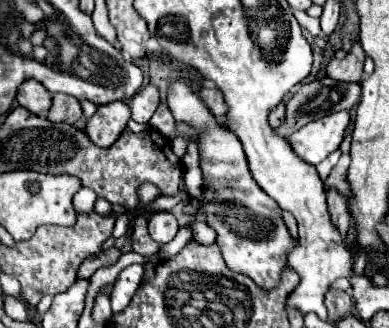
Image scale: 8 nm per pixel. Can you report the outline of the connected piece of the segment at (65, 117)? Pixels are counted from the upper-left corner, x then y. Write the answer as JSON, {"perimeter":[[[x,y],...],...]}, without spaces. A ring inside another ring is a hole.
{"perimeter":[[[55,94],[53,104],[47,112],[47,120],[51,122],[65,122],[65,124],[75,124],[83,116],[79,100],[69,94]]]}

